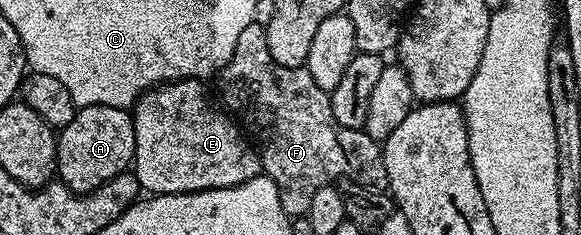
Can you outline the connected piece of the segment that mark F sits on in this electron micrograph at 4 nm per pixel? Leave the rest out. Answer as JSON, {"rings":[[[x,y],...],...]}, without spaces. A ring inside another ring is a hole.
{"rings":[[[252,22],[241,30],[233,54],[217,73],[218,80],[226,111],[257,145],[262,171],[275,182],[287,216],[306,217],[313,194],[346,176],[356,182],[366,182],[376,190],[387,188],[380,141],[369,139],[363,130],[339,137],[341,129],[333,118],[329,93],[313,82],[306,67],[290,68],[273,62],[262,23]]]}

